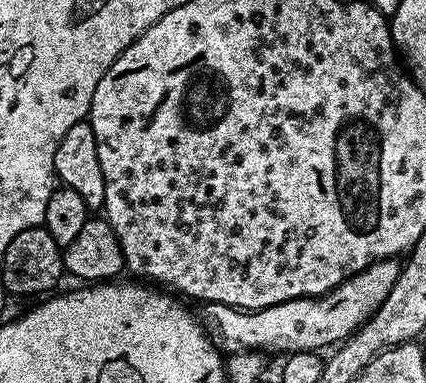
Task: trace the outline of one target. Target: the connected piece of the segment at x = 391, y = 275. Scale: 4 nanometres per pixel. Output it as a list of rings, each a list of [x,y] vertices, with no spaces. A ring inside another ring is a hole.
[[[396,259],[375,261],[374,264],[366,266],[362,272],[347,277],[338,287],[334,287],[328,293],[323,293],[320,297],[299,297],[290,299],[286,303],[274,303],[274,307],[235,309],[226,303],[209,301],[203,306],[202,317],[214,330],[214,337],[219,348],[228,353],[238,353],[241,349],[259,349],[269,354],[270,352],[284,353],[283,355],[315,353],[323,350],[323,345],[336,347],[347,341],[375,313],[377,307],[386,299],[386,295],[390,295],[390,287],[394,287],[401,268],[401,262]]]

